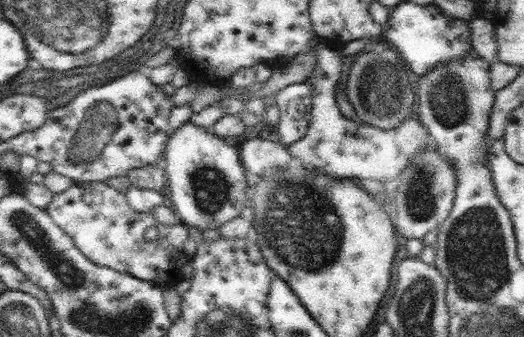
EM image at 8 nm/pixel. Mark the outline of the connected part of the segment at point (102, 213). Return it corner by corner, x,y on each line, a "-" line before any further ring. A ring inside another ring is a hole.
73,182
63,193
53,194
51,201
47,204
46,211
52,221
58,227
61,227
61,230
68,236
71,236
81,253
84,253
93,263
134,275
137,279
154,283
161,288
175,285
182,279
181,271
176,269
176,263
172,260
172,251
184,252
189,227
183,223
179,225
159,225
150,212
135,211
129,205
126,194
110,187
106,182
-
151,227
158,230
156,240
146,239
146,230

